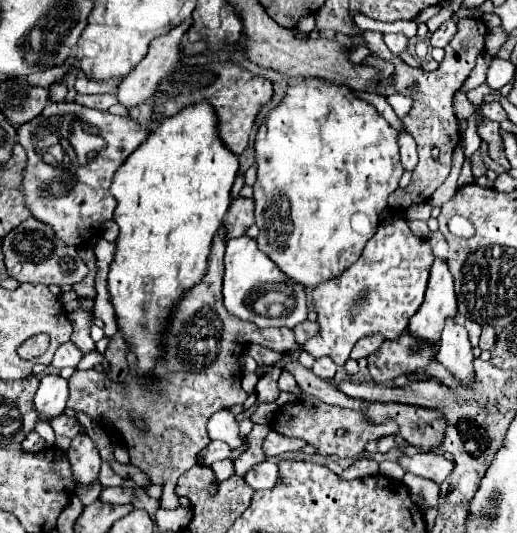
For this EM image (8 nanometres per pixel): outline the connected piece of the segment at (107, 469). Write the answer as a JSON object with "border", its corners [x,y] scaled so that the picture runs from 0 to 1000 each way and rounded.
{"border":[[[197,867],[193,904],[197,904],[197,912],[236,912],[236,897],[228,897],[228,893],[221,889],[213,867]]]}

